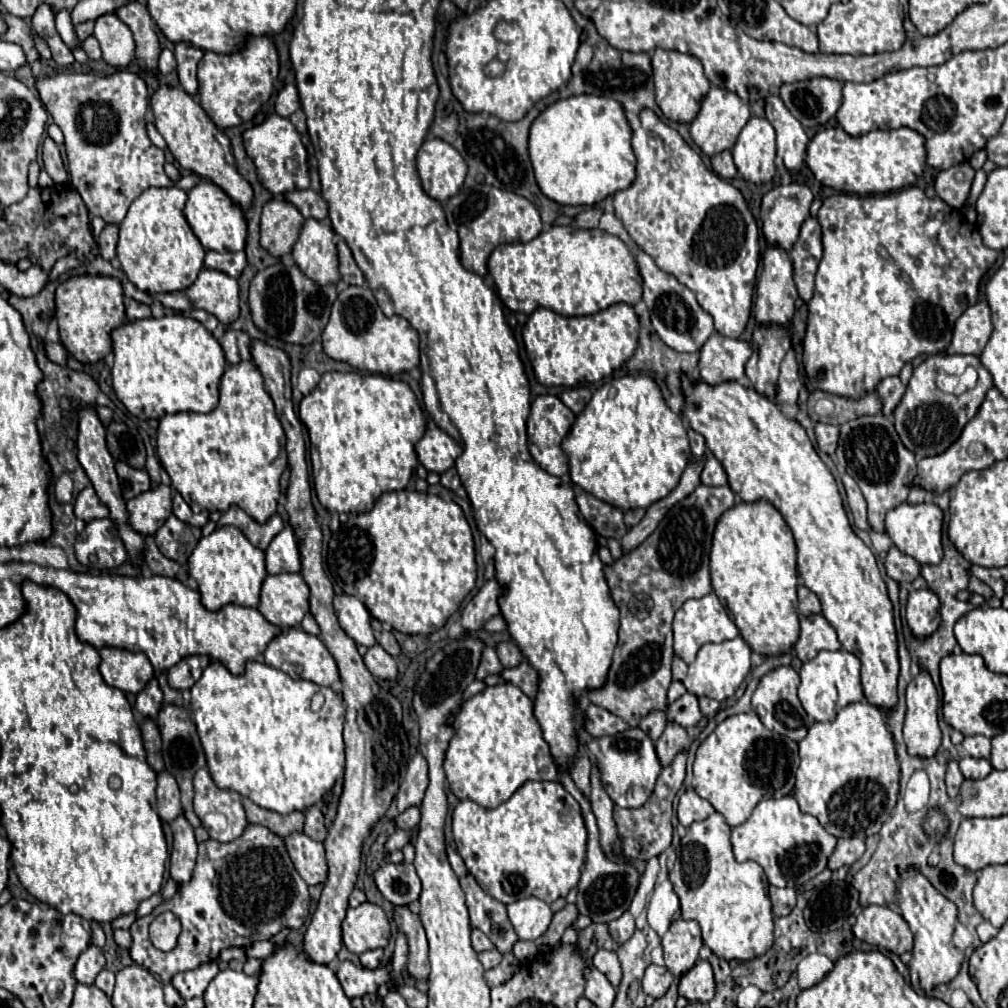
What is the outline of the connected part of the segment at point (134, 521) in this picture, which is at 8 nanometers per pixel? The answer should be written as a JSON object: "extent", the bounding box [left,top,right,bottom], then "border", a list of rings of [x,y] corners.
{"extent":[127,485,171,537],"border":[[[157,485],[151,491],[127,501],[129,527],[143,537],[155,535],[157,529],[171,515],[171,489],[167,485]]]}

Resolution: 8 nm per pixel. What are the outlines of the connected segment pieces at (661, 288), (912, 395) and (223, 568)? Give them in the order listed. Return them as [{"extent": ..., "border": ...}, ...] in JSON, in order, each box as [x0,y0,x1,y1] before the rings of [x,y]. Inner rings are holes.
[{"extent":[635,251,713,351],"border":[[[637,251],[635,255],[639,273],[643,277],[643,301],[647,303],[649,311],[651,311],[651,323],[657,331],[657,335],[661,337],[661,341],[665,345],[669,345],[675,351],[699,351],[703,347],[703,343],[713,335],[713,319],[709,313],[705,313],[701,309],[701,305],[695,299],[695,293],[681,285],[671,273],[661,271],[655,265],[655,259],[651,255],[647,255],[645,251]]]},{"extent":[893,355,993,461],"border":[[[931,355],[919,367],[915,367],[907,391],[893,413],[895,429],[903,445],[915,455],[917,461],[925,457],[935,457],[937,453],[945,453],[945,449],[949,449],[949,445],[953,445],[953,441],[961,437],[961,429],[965,429],[965,425],[977,415],[977,409],[981,407],[981,401],[991,387],[993,377],[975,355]],[[967,365],[973,365],[979,373],[979,381],[973,391],[967,391],[963,395],[945,395],[935,387],[937,369],[965,369]]]},{"extent":[187,525,267,611],"border":[[[233,525],[219,527],[211,535],[201,537],[187,561],[187,569],[189,575],[197,581],[203,605],[209,611],[217,611],[229,603],[243,607],[257,607],[259,589],[263,579],[267,577],[265,553],[255,545],[251,545],[251,541],[241,533],[241,529]]]}]

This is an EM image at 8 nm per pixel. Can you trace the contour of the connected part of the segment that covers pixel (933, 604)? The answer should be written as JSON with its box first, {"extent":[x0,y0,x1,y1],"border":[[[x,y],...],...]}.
{"extent":[907,589,939,639],"border":[[[915,589],[909,593],[907,623],[915,637],[919,639],[929,637],[939,625],[935,623],[937,617],[939,617],[939,599],[931,589]]]}

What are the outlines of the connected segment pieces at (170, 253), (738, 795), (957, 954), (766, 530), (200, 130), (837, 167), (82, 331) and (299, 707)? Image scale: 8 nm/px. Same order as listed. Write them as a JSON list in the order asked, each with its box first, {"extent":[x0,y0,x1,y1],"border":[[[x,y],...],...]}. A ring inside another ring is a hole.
[{"extent":[117,187,205,293],"border":[[[149,187],[145,189],[129,207],[127,217],[119,225],[119,243],[117,243],[117,259],[121,263],[121,269],[125,271],[127,279],[143,293],[171,293],[171,291],[183,291],[193,281],[197,279],[203,259],[205,259],[205,249],[191,231],[183,207],[187,201],[187,193],[177,189],[177,187]]]},{"extent":[693,713,797,827],"border":[[[755,713],[727,717],[699,745],[693,763],[693,787],[719,811],[729,827],[741,825],[765,797],[785,797],[795,787],[797,743],[765,729]]]},{"extent":[897,867,963,993],"border":[[[909,867],[905,873],[901,873],[897,885],[897,905],[915,935],[915,945],[911,951],[913,957],[908,963],[913,989],[927,993],[941,983],[949,983],[959,973],[959,967],[963,963],[963,953],[951,941],[957,923],[957,905],[945,895],[937,893],[931,881],[917,867]]]},{"extent":[711,499,799,655],"border":[[[761,499],[757,503],[739,503],[719,517],[711,545],[711,585],[717,597],[721,597],[721,601],[733,613],[735,625],[755,653],[779,655],[793,647],[799,637],[797,549],[789,525],[769,501]]]},{"extent":[151,85,253,211],"border":[[[165,85],[159,87],[151,97],[151,109],[155,115],[155,127],[167,141],[167,147],[171,155],[179,161],[179,165],[183,169],[197,173],[203,179],[213,181],[231,197],[235,205],[239,205],[243,211],[249,211],[253,203],[253,187],[237,171],[229,137],[209,119],[209,115],[203,111],[199,101],[195,101],[195,97],[187,95],[183,89]]]},{"extent":[805,125,925,195],"border":[[[839,125],[821,129],[807,145],[805,163],[815,179],[827,187],[847,193],[871,195],[889,193],[907,187],[917,181],[925,167],[925,141],[913,129],[869,131],[859,137],[851,137]]]},{"extent":[55,275,127,363],"border":[[[73,275],[57,287],[55,303],[61,343],[75,359],[95,363],[111,353],[111,331],[127,319],[119,279],[107,275]]]},{"extent":[191,661,345,813],"border":[[[211,661],[201,679],[191,687],[191,719],[197,725],[201,745],[207,755],[207,767],[217,787],[237,791],[249,797],[263,809],[277,813],[303,811],[321,803],[323,795],[335,785],[345,769],[345,703],[331,687],[321,687],[313,681],[291,679],[287,673],[269,667],[261,661],[247,661],[245,673],[233,675],[223,663]],[[315,693],[325,695],[325,705],[319,713],[309,709]]]}]

